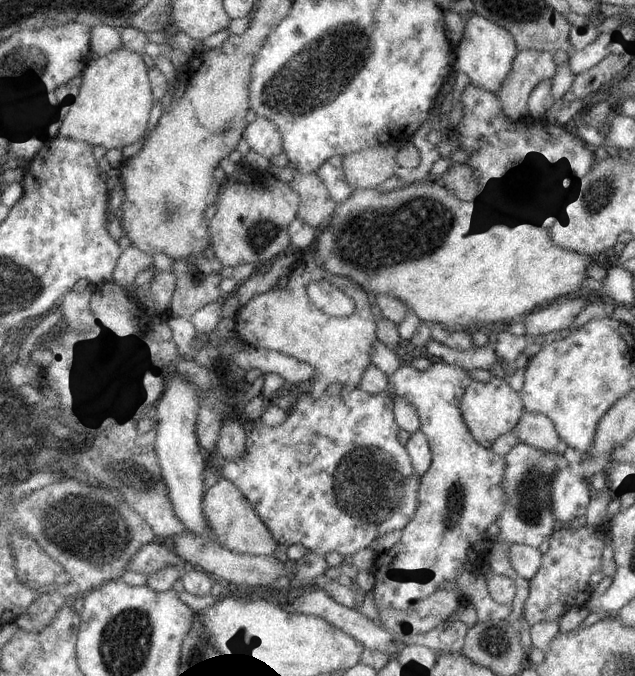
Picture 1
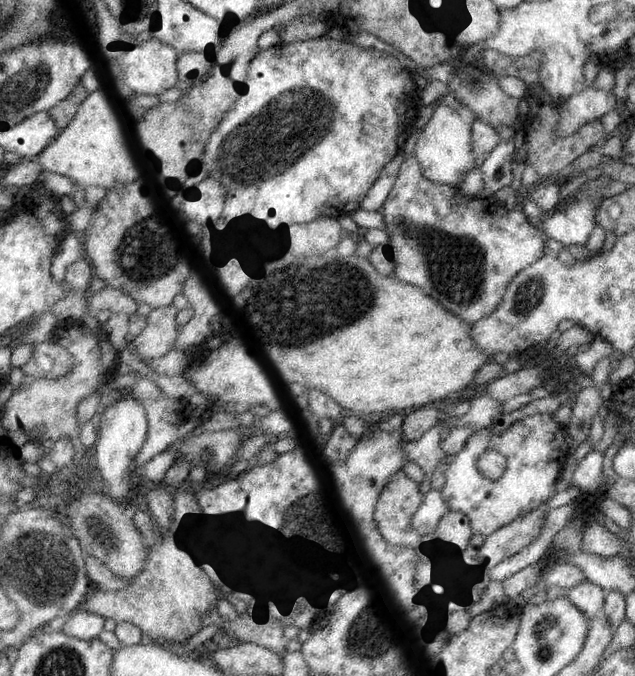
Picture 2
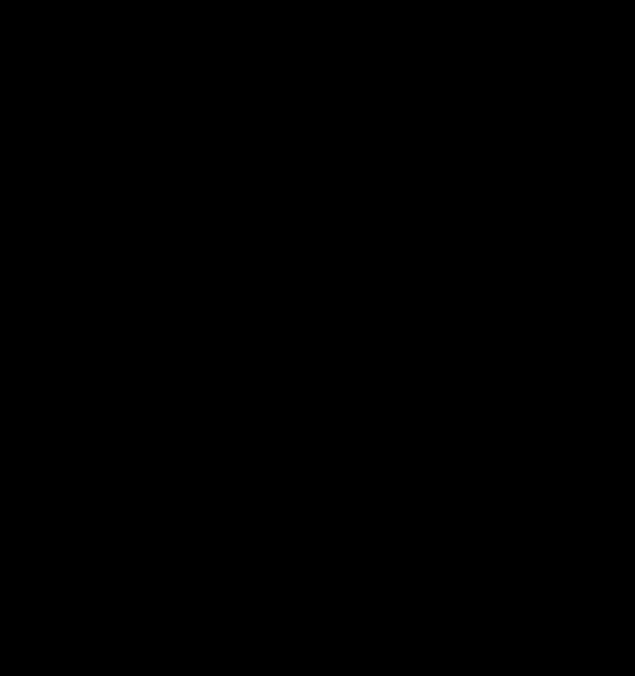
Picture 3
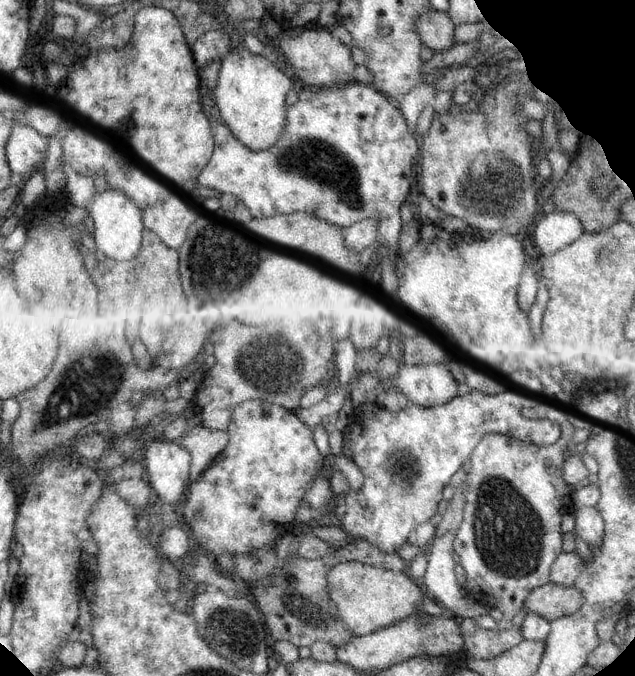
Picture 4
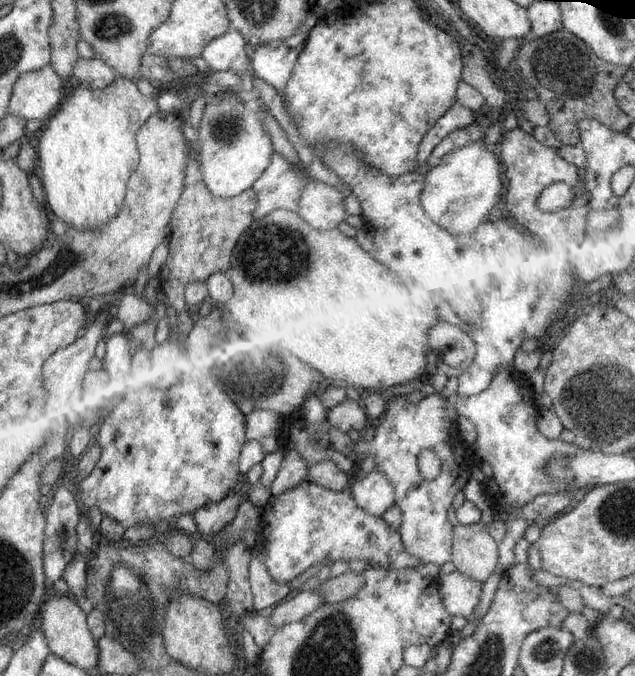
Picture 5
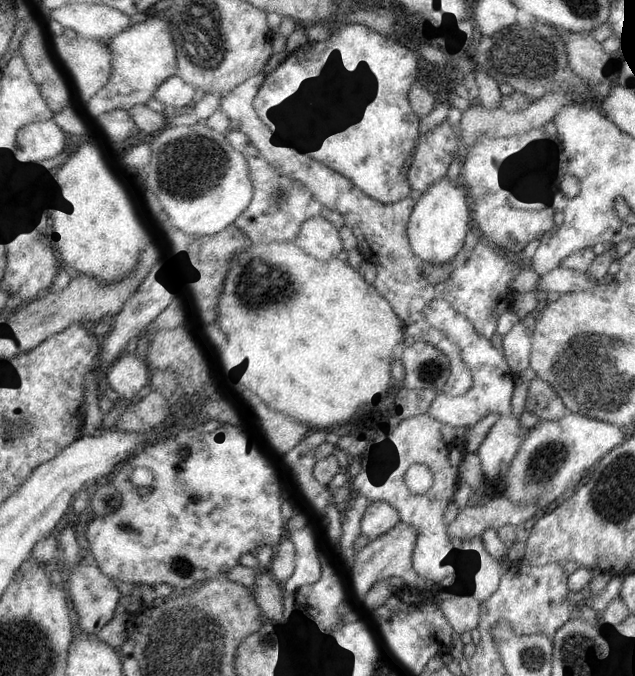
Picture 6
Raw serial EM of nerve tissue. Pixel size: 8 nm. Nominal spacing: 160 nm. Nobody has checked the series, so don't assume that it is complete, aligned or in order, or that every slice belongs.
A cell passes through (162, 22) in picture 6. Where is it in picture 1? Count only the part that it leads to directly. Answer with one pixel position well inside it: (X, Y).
(199, 11)

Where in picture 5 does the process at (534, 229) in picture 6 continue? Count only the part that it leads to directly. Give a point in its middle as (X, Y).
(532, 165)

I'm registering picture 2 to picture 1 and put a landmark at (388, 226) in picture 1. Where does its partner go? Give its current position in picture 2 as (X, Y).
(315, 303)

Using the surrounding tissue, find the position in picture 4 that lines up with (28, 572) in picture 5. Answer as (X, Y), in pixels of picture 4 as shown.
(233, 668)

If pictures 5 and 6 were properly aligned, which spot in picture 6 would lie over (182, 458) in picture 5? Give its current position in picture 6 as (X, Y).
(203, 500)

